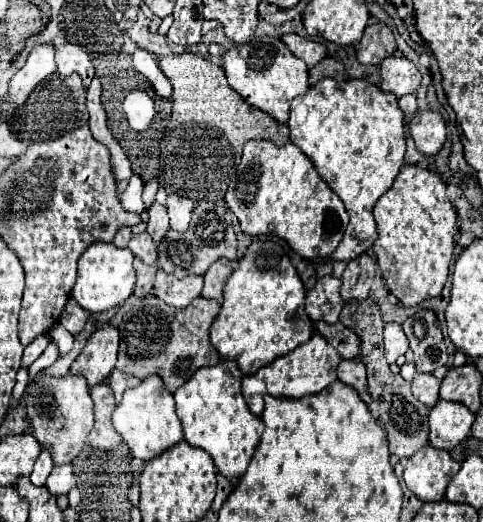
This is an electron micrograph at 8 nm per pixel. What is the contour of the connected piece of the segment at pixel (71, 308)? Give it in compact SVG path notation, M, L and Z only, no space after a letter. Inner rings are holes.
M70 297L68 303L66 303L66 307L64 307L64 311L62 311L60 325L64 325L72 335L76 335L84 327L86 319L88 319L88 313Z

